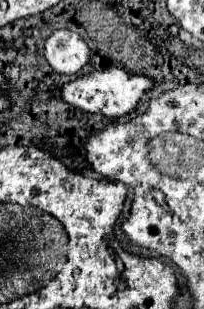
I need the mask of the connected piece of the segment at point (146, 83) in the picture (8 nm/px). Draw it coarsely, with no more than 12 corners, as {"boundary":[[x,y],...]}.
{"boundary":[[124,68],[82,74],[62,100],[84,112],[120,118],[152,88]]}

